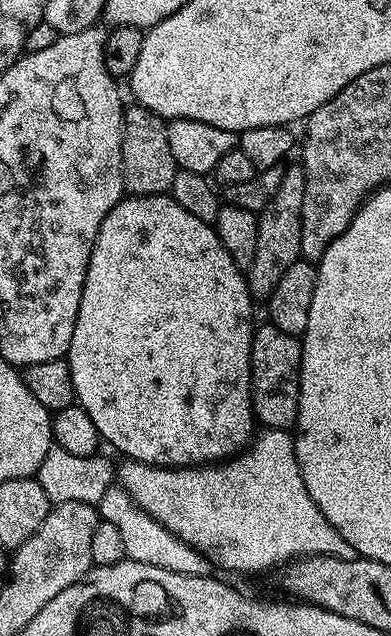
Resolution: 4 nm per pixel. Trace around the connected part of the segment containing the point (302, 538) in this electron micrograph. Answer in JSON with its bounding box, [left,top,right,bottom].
[178,430,359,571]

